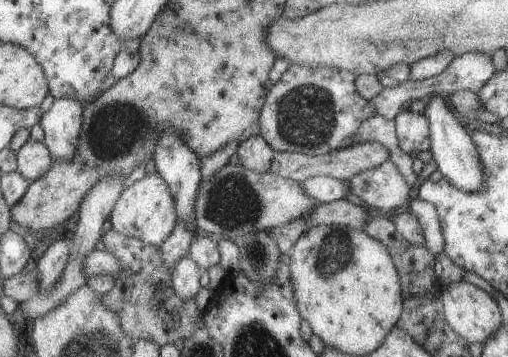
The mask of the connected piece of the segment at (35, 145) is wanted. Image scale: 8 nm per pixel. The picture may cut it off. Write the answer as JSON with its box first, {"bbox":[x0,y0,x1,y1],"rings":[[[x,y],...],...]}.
{"bbox":[17,138,54,182],"rings":[[[29,138],[17,151],[17,165],[17,172],[33,182],[50,171],[54,160],[44,142]]]}

